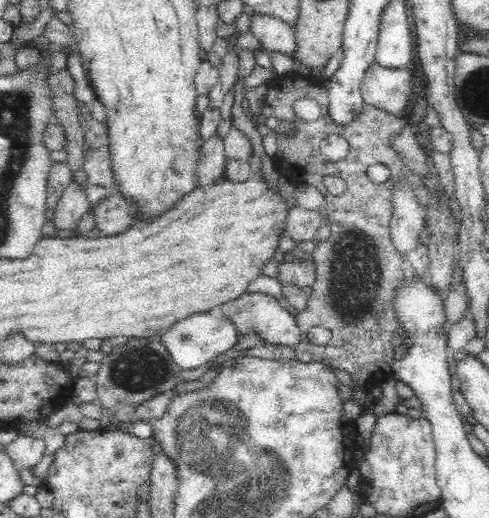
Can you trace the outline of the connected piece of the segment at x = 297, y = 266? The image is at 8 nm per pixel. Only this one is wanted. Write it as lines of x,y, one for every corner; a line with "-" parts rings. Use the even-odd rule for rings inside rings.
297,245
283,254
282,261
277,264
277,269
274,278
282,285
303,288
314,284
316,267
312,252
305,251

